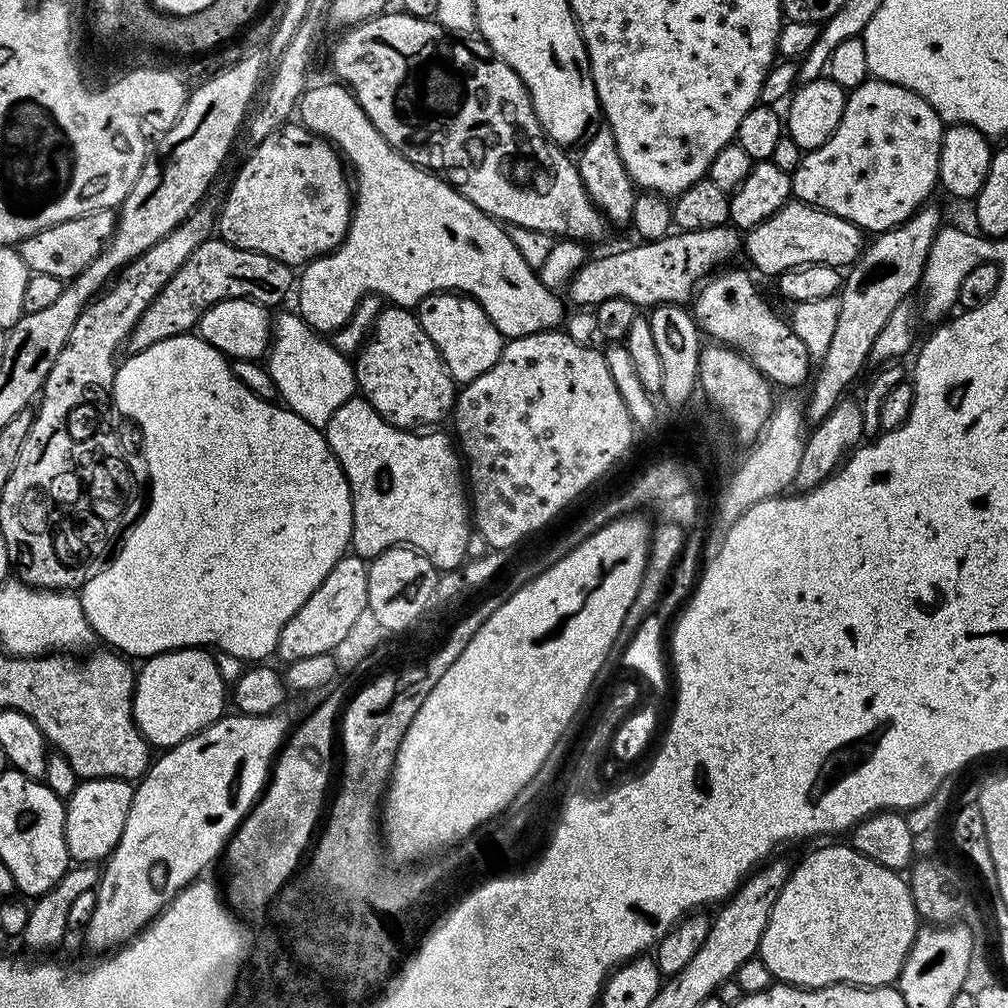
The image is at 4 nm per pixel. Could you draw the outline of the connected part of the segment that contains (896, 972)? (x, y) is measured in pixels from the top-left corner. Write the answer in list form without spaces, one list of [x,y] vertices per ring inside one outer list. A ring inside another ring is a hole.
[[[828,844],[825,848],[816,848],[797,868],[795,865],[789,871],[786,886],[782,886],[782,894],[778,894],[778,902],[774,902],[774,910],[770,910],[770,922],[762,934],[758,953],[758,959],[766,962],[766,970],[770,970],[773,981],[792,984],[796,988],[825,988],[831,984],[857,984],[859,988],[886,988],[899,981],[900,971],[910,954],[910,946],[915,942],[918,931],[916,907],[908,889],[907,879],[897,869],[882,866],[866,858],[866,854],[862,854],[857,848],[844,844]]]

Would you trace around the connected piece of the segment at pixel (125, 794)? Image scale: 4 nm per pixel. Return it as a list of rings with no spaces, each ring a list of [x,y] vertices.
[[[80,780],[77,783],[64,810],[64,837],[68,855],[77,865],[95,865],[107,861],[111,856],[122,838],[133,791],[133,785],[126,780]]]

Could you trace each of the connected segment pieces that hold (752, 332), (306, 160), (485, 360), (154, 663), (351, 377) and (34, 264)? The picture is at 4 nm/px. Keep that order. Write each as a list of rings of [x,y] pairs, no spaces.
[[[736,268],[733,272],[720,270],[708,277],[699,285],[694,296],[694,315],[700,331],[705,337],[713,341],[726,344],[729,348],[735,348],[737,352],[747,356],[752,364],[761,374],[772,381],[773,385],[784,388],[796,388],[799,384],[807,385],[814,372],[814,358],[806,350],[806,342],[798,338],[792,332],[791,323],[784,320],[778,313],[772,312],[772,308],[760,297],[760,292],[756,289],[756,284],[743,272]]]
[[[299,122],[285,124],[251,151],[237,170],[220,212],[218,208],[219,239],[293,266],[303,266],[328,252],[335,252],[348,232],[354,207],[354,188],[340,153]]]
[[[435,292],[432,296],[422,298],[414,309],[426,338],[434,342],[438,354],[444,359],[446,370],[457,385],[469,384],[478,374],[486,374],[502,354],[506,337],[496,329],[494,322],[478,301],[464,294],[452,292]]]
[[[203,647],[176,648],[173,652],[149,656],[141,664],[144,665],[136,672],[136,689],[132,695],[132,717],[153,749],[178,746],[225,715],[226,685],[211,651]]]
[[[295,311],[284,312],[277,315],[274,320],[274,339],[266,353],[266,367],[270,378],[274,378],[277,397],[282,401],[283,407],[289,408],[298,418],[310,422],[310,426],[324,429],[334,418],[334,410],[342,406],[347,400],[353,399],[357,395],[356,369],[353,361],[345,353],[336,348],[335,343],[328,344],[323,335],[311,328],[304,319]]]
[[[113,209],[94,210],[90,214],[58,222],[58,226],[46,226],[46,230],[38,230],[38,234],[30,234],[20,241],[18,251],[29,273],[50,274],[67,282],[82,274],[82,270],[86,270],[86,266],[90,266],[90,262],[98,258],[115,228],[116,212]]]

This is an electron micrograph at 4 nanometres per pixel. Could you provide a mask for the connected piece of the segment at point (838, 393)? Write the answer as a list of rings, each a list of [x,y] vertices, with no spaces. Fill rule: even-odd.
[[[932,202],[925,204],[910,218],[906,218],[906,222],[902,222],[885,232],[873,235],[870,243],[861,251],[860,259],[847,269],[842,280],[842,287],[838,293],[840,309],[838,310],[838,323],[832,327],[834,335],[830,338],[830,350],[826,350],[826,354],[819,361],[818,371],[807,389],[809,392],[808,408],[806,404],[806,420],[809,425],[815,426],[822,423],[823,419],[834,410],[836,404],[845,399],[847,392],[844,391],[859,378],[860,371],[866,368],[868,364],[868,355],[874,346],[874,338],[878,338],[882,326],[886,326],[890,314],[894,314],[894,309],[898,307],[898,302],[909,299],[913,295],[912,291],[915,288],[917,290],[918,285],[921,283],[927,255],[930,254],[935,234],[942,225],[940,212],[935,208],[934,204]]]

